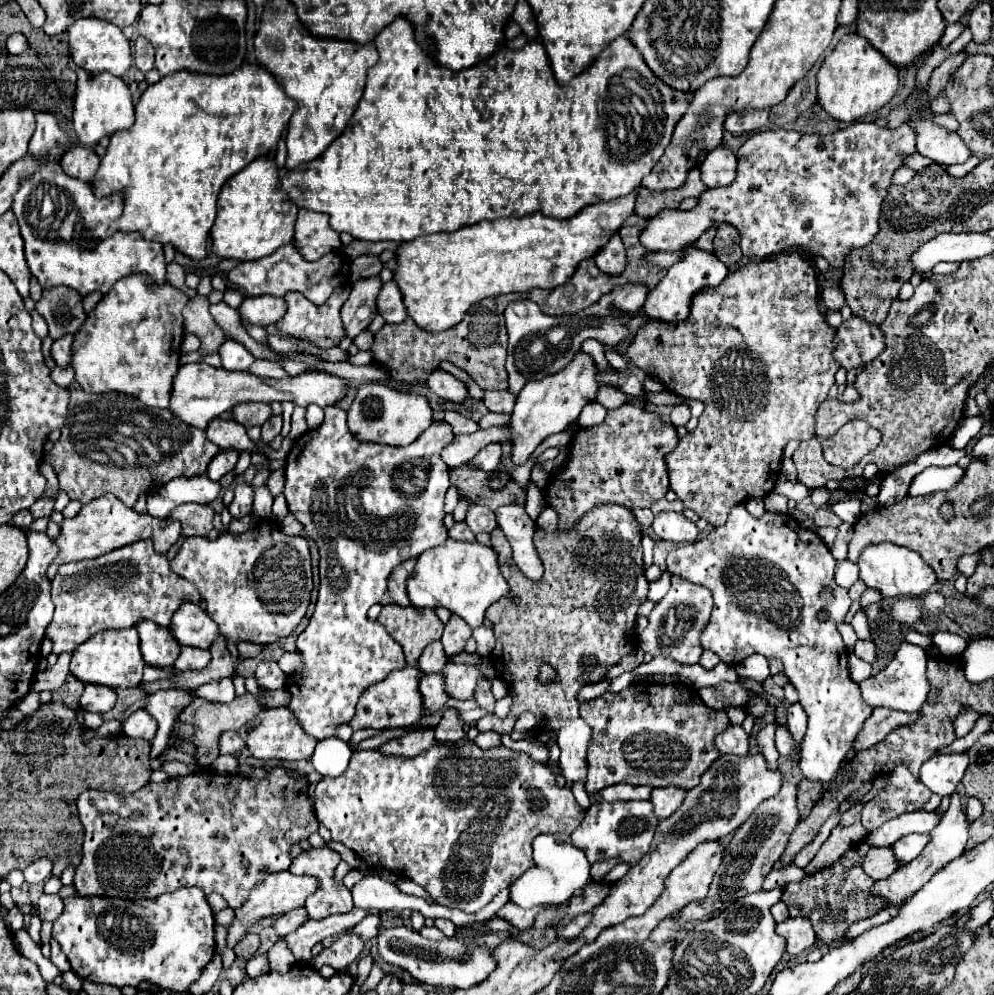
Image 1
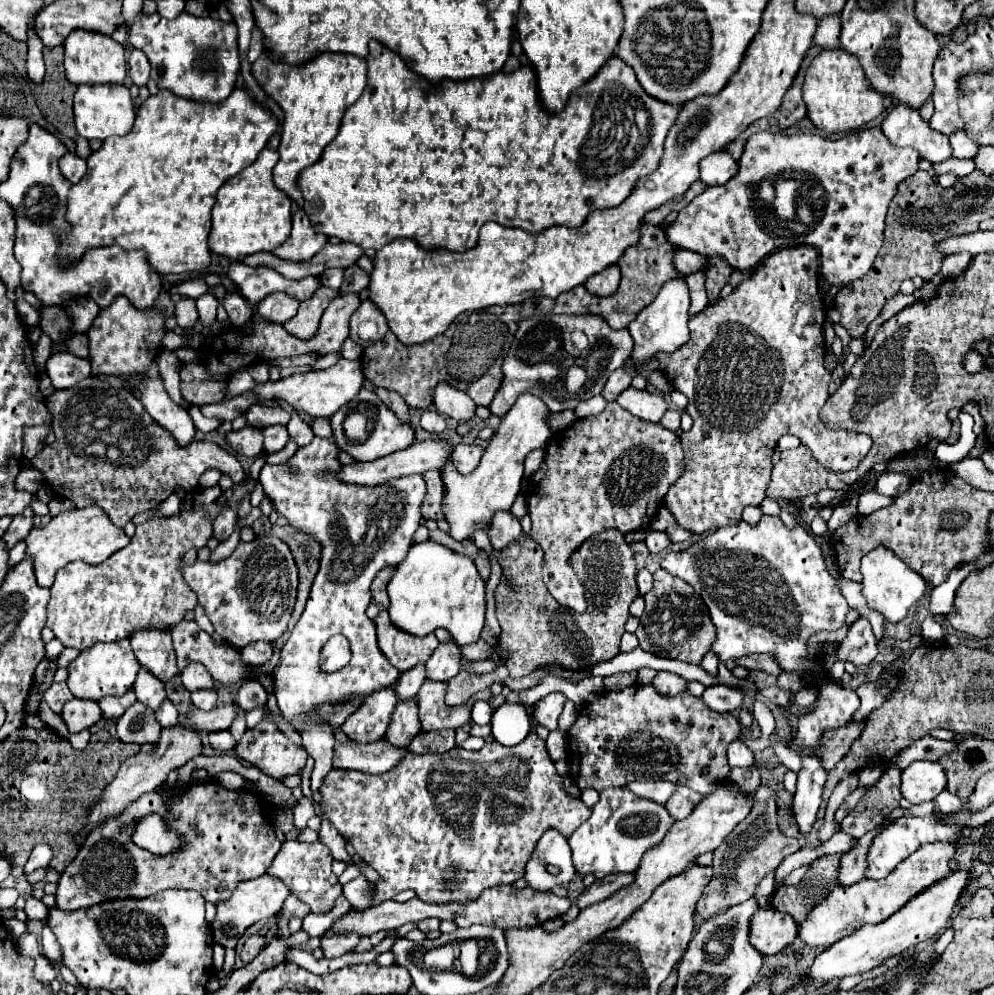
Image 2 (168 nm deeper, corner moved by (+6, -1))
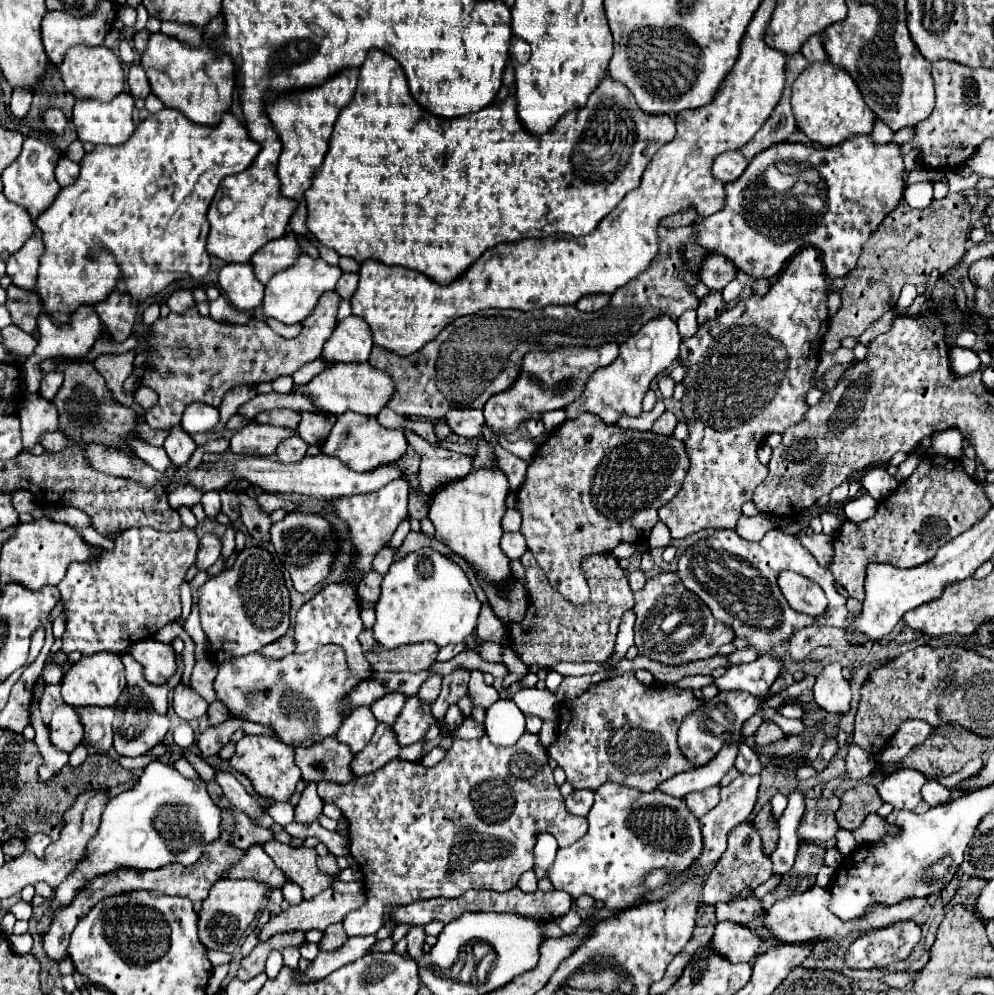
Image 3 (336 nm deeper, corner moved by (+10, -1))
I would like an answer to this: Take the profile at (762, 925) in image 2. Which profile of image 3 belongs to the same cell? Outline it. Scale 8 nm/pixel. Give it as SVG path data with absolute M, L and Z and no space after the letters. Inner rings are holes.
M723 921L723 923L717 923L715 935L709 941L709 947L717 953L723 953L727 961L753 963L755 957L759 955L761 939L747 927L741 927L731 921Z

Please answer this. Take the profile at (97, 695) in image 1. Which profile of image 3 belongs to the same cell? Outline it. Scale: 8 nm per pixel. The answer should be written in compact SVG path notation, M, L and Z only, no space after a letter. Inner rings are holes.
M61 705L55 709L49 725L49 739L51 745L65 753L71 753L83 741L83 729L75 707Z

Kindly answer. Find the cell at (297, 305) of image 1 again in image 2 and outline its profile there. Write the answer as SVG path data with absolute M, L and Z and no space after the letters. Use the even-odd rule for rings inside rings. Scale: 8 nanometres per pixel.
M319 287L311 299L307 301L301 301L299 303L299 309L297 309L297 315L291 317L287 323L285 323L285 329L303 339L303 341L309 341L309 337L315 337L317 333L317 325L321 321L321 315L323 311L327 309L329 301L333 301L333 297L337 297L339 291L335 289L329 289L329 287Z

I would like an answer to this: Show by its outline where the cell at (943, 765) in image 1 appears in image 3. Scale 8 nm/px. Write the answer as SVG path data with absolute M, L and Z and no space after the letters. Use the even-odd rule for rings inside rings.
M899 769L887 775L879 785L877 793L883 803L893 805L893 809L907 809L915 811L923 799L921 799L921 787L927 783L927 777L921 771L915 769Z

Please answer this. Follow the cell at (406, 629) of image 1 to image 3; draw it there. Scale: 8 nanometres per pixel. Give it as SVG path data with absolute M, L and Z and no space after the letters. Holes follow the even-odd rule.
M363 629L361 631L361 647L367 657L367 661L373 665L373 671L407 671L407 673L419 673L429 669L435 663L439 647L433 643L417 643L417 645L405 645L397 647L393 651L383 649L373 639L373 631Z

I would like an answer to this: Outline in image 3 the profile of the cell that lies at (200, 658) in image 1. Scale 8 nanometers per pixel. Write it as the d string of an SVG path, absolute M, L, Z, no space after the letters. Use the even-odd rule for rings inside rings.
M197 659L195 667L193 667L193 675L191 675L191 687L207 701L213 703L217 699L215 691L213 691L213 681L217 675L217 665L207 661L207 659Z

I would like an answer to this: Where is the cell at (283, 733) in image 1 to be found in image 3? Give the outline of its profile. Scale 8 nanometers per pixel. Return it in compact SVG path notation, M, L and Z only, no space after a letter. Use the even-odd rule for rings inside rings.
M245 735L235 743L235 753L229 759L229 765L251 781L257 795L281 803L281 801L289 801L289 797L295 793L297 781L301 779L301 771L293 763L293 755L295 751L291 747L287 747L281 741L275 741L273 737Z

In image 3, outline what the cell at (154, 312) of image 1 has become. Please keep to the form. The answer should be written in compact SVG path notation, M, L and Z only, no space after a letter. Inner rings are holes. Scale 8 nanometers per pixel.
M179 425L169 429L169 437L165 439L165 451L175 467L183 467L195 449L195 441Z

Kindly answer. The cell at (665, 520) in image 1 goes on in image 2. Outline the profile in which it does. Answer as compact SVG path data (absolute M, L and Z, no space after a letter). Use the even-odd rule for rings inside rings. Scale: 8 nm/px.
M649 531L647 539L645 539L645 545L649 547L651 553L659 553L665 547L671 545L671 539L669 539L669 535L665 531Z

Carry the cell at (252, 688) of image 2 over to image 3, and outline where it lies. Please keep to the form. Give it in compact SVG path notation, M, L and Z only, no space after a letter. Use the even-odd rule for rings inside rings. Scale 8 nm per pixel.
M215 701L215 703L209 705L207 715L209 715L209 723L215 727L215 725L219 725L219 723L223 723L227 719L227 709L225 709L225 705L221 701Z

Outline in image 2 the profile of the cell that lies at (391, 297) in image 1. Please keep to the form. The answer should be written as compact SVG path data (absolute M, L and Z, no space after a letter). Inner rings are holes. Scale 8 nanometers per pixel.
M365 299L365 301L359 305L359 309L353 313L353 317L351 317L351 337L353 337L355 341L357 341L357 327L359 327L359 323L365 321L365 319L373 319L373 321L377 323L377 327L379 327L377 339L381 339L381 337L389 331L389 325L387 325L385 315L381 313L381 309L377 309L377 305L373 305L371 301Z

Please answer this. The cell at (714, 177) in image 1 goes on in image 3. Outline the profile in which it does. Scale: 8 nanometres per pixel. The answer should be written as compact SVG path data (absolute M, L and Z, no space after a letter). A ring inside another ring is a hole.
M729 151L715 159L713 175L717 179L721 179L723 183L729 183L729 181L741 177L741 173L747 169L747 165L749 165L749 161L745 159L745 155L741 151Z

